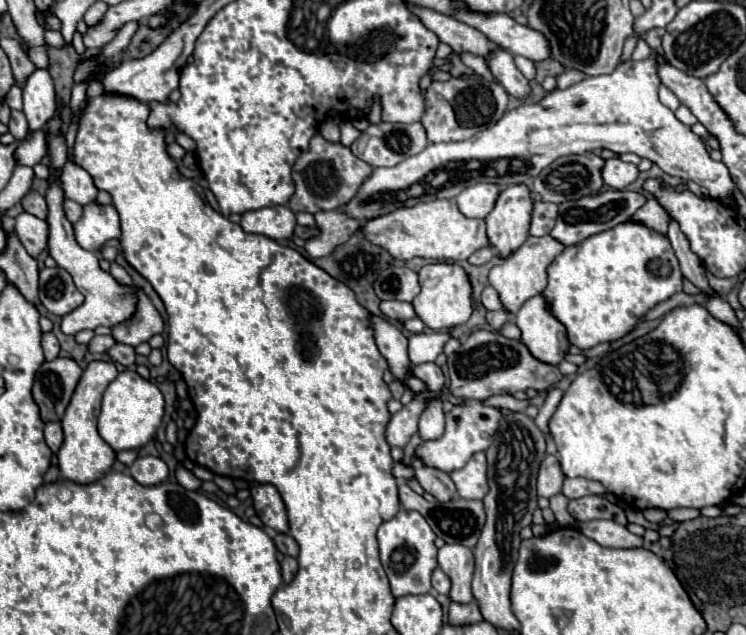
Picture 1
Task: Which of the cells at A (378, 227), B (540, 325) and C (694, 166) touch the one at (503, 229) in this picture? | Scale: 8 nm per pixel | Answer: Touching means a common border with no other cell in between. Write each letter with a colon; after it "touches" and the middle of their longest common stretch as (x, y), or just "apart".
A: touches (486, 233)
B: apart
C: touches (515, 184)

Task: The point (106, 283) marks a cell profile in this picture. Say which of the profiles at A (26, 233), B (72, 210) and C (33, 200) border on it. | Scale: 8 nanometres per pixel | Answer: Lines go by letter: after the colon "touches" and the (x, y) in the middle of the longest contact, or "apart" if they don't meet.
A: touches (48, 233)
B: touches (64, 212)
C: touches (47, 207)

